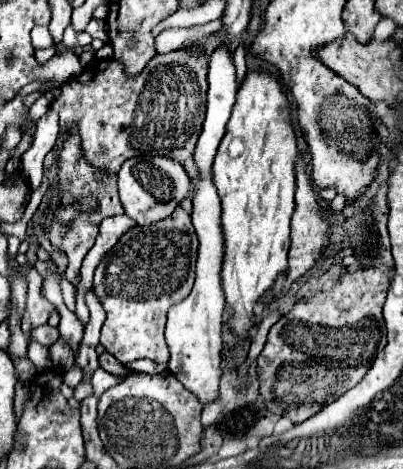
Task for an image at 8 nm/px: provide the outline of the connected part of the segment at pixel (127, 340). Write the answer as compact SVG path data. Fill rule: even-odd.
M178 207L174 215L164 221L152 223L148 227L132 227L128 233L122 235L118 245L100 261L96 275L94 275L94 291L100 303L106 309L106 321L102 327L100 343L108 353L112 353L120 363L130 363L136 359L152 359L156 363L168 363L170 349L164 339L164 325L166 313L174 303L186 299L194 285L194 267L198 255L198 237L192 227L190 215Z

